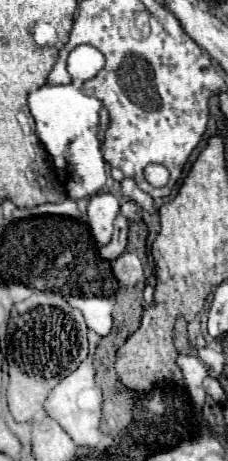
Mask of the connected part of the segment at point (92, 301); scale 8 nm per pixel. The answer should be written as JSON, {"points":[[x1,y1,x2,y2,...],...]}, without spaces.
{"points":[[69,295,67,301,77,307,89,329,93,329,97,335,109,335,113,327,113,297,81,297,81,295]]}

